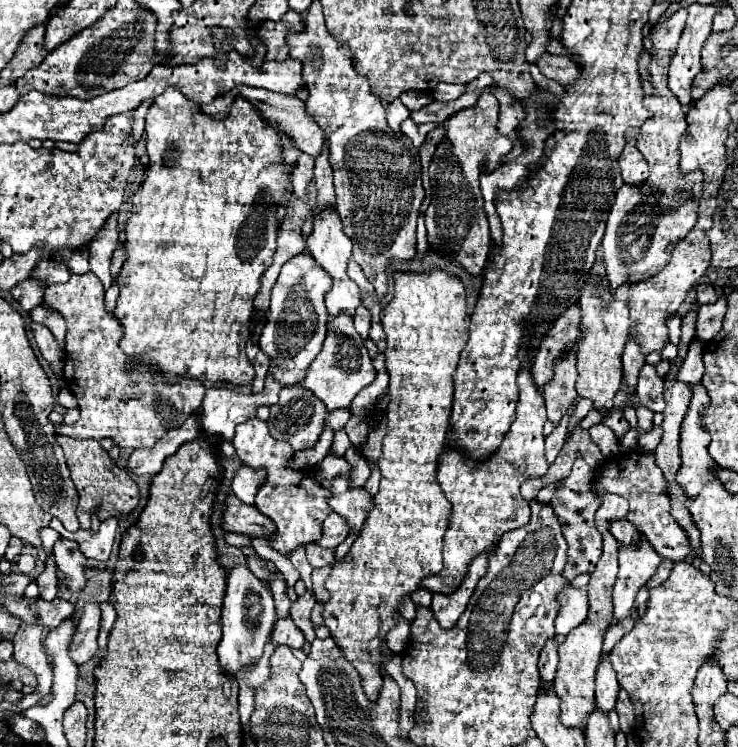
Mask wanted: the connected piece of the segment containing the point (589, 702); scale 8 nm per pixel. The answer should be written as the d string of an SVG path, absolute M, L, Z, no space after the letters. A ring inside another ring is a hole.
M603 494L601 506L597 510L597 530L603 534L603 556L599 558L595 570L591 572L591 580L587 586L589 592L589 618L575 630L571 630L565 642L559 646L559 666L555 676L555 692L561 698L561 724L567 728L585 730L587 718L595 708L595 672L599 666L599 654L603 646L603 636L613 620L611 606L611 588L617 578L617 540L609 534L609 518L625 518L629 512L629 504L625 498L617 494Z

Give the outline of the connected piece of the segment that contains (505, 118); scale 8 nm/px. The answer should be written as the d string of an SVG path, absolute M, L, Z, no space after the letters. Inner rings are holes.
M493 88L493 94L499 102L499 120L497 120L497 132L503 136L511 136L513 130L519 126L519 122L525 118L525 106L521 100L513 98L503 88Z

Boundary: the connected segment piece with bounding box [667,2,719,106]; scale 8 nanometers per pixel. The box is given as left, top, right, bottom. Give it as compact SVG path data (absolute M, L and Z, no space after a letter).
M719 2L713 6L691 4L687 8L687 12L689 12L687 24L681 34L677 52L671 58L669 76L667 76L669 90L677 96L677 100L683 106L691 104L691 100L693 100L691 84L693 84L693 78L701 70L701 48L703 48L703 42L711 34L711 22L713 22L713 14L715 14L717 6L719 6Z

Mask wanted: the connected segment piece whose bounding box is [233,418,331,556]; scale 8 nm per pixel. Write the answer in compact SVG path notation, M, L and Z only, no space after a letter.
M251 418L243 424L239 424L233 440L235 440L233 446L237 450L237 456L245 466L251 466L255 470L259 470L259 468L267 470L267 480L257 492L255 508L275 522L275 532L273 532L273 536L267 538L269 546L273 550L281 552L283 556L289 556L299 546L317 542L323 534L321 532L323 520L331 512L331 508L327 504L329 494L321 484L317 484L317 480L313 480L311 472L291 470L287 466L289 460L293 458L293 448L285 442L271 438L271 434L267 432L267 424L257 418Z

